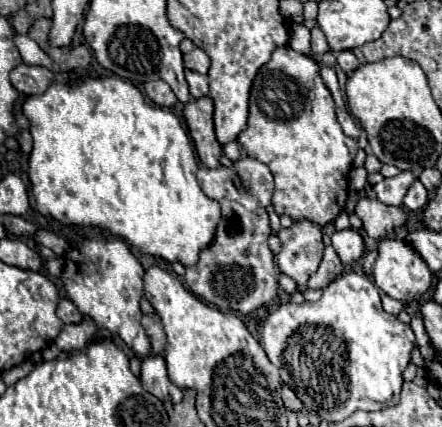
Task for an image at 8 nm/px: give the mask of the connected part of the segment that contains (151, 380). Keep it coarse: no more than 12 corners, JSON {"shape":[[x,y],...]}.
{"shape":[[163,356],[143,360],[141,382],[149,394],[177,404],[183,390],[167,376]]}

